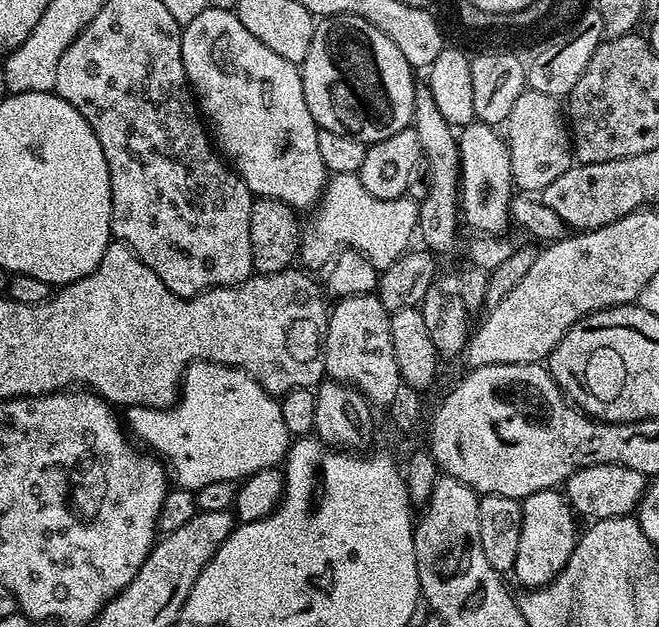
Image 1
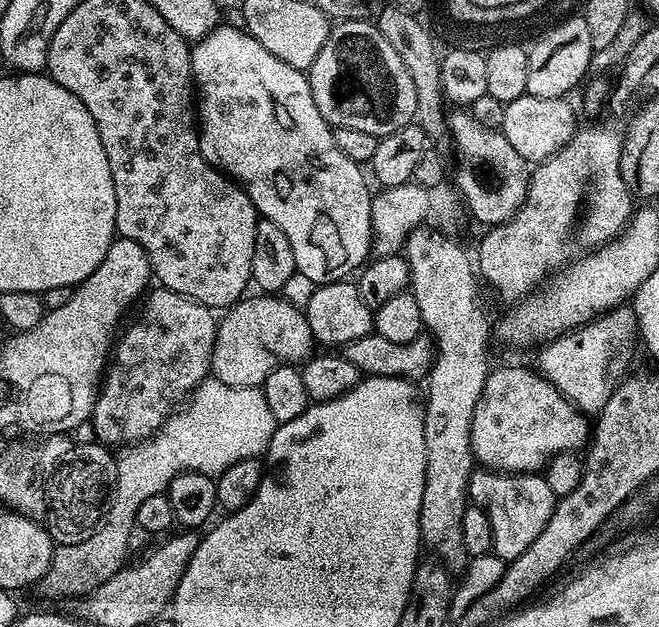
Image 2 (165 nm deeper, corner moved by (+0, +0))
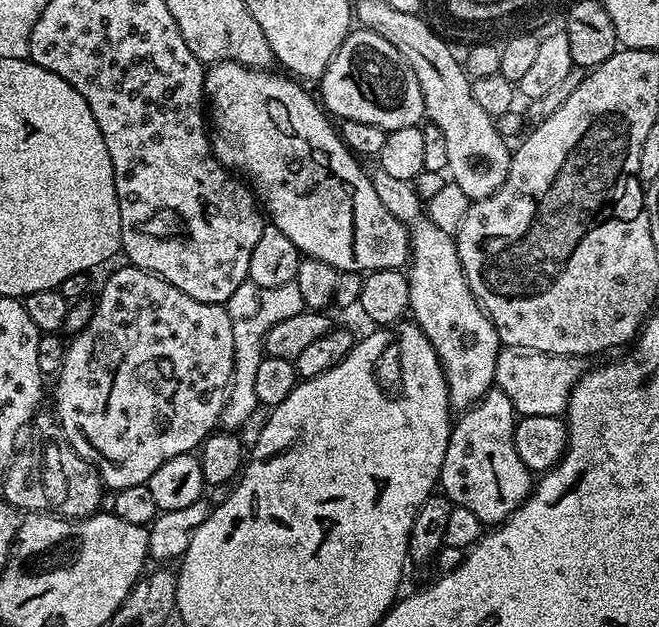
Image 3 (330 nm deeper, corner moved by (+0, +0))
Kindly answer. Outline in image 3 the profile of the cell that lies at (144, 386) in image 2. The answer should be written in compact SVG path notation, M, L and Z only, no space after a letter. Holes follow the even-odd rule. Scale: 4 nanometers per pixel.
M123 266L108 276L108 281L100 288L100 297L95 297L90 322L80 332L71 337L72 345L64 356L64 365L60 368L60 377L56 380L56 414L54 420L64 432L65 438L77 455L92 464L105 489L119 490L126 486L147 484L148 479L164 462L178 455L195 453L207 436L217 431L220 415L228 397L228 387L232 384L234 370L234 330L230 314L223 304L198 302L190 294L182 294L178 286L170 286L161 276L141 268Z

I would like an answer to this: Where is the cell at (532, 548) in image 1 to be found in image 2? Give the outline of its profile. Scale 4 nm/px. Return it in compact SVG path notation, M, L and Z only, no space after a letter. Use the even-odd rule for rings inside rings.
M481 467L473 471L470 482L468 483L468 495L473 505L479 505L489 519L490 530L492 531L491 551L495 552L498 558L505 562L511 562L518 559L520 555L525 554L530 549L530 544L538 538L550 521L552 511L558 501L554 490L550 490L548 483L544 481L543 475L536 472L501 472L493 471L488 467Z

